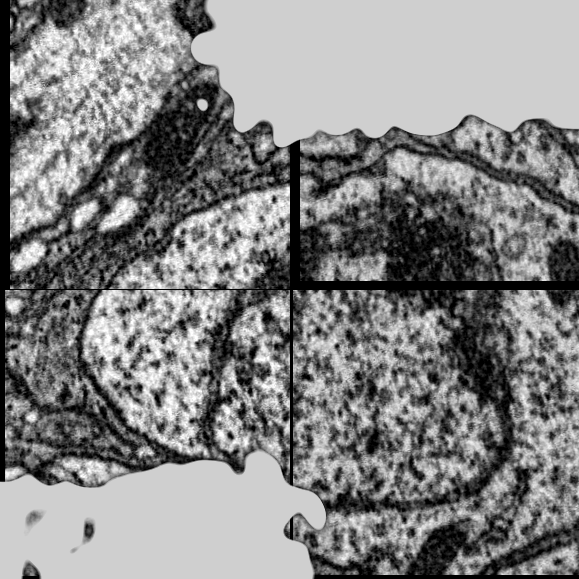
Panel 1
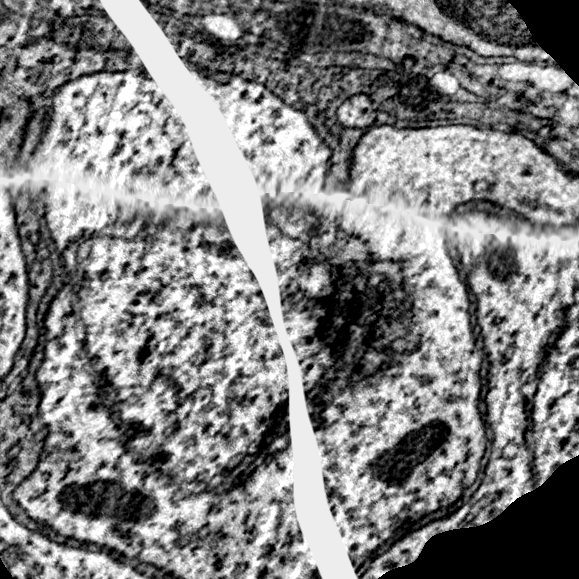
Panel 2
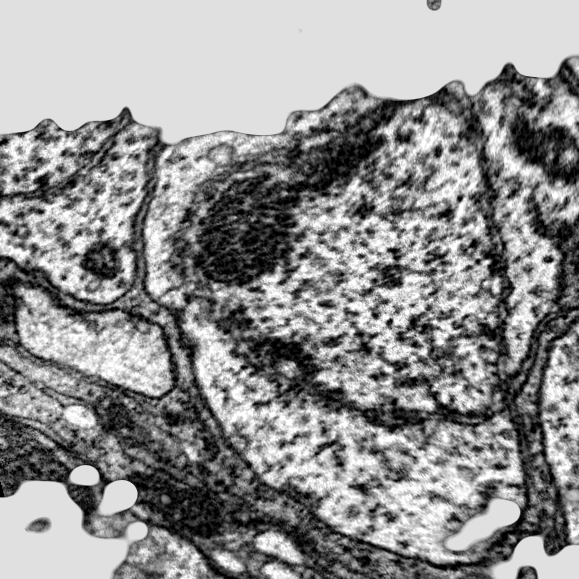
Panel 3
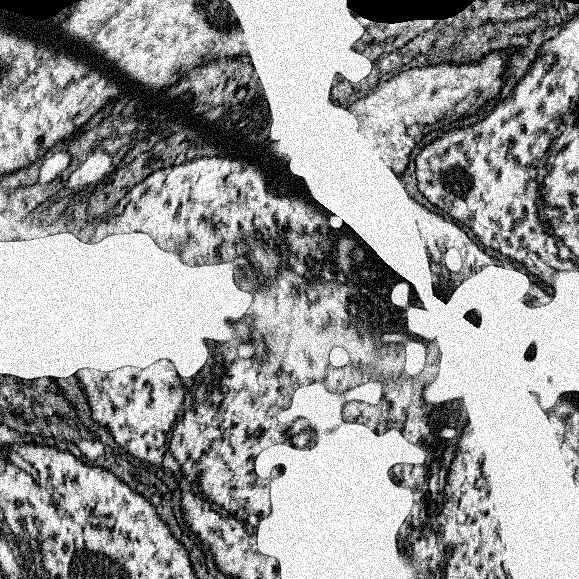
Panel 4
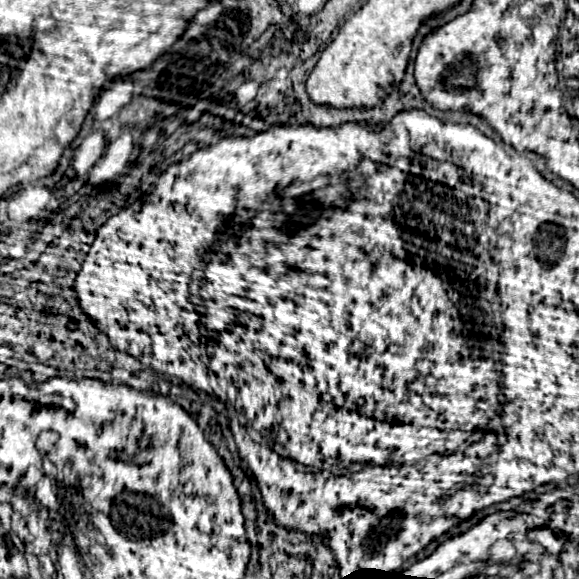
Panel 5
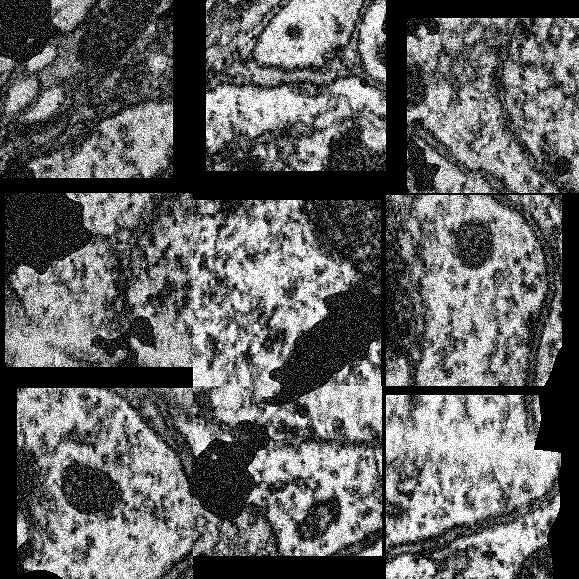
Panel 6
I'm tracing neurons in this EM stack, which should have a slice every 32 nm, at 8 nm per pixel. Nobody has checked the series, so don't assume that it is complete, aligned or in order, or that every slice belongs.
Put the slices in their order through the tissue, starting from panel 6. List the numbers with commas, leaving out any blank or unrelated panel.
6, 5, 3, 1, 4, 2

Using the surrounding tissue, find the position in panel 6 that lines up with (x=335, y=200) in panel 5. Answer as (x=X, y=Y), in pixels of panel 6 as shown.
(x=272, y=162)

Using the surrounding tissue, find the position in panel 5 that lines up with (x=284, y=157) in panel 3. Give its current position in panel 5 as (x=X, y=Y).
(x=486, y=283)

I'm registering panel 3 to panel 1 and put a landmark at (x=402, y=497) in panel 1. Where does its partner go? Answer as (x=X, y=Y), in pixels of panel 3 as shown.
(x=482, y=212)

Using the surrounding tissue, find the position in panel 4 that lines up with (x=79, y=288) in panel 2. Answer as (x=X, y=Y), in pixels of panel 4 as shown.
(x=195, y=476)

